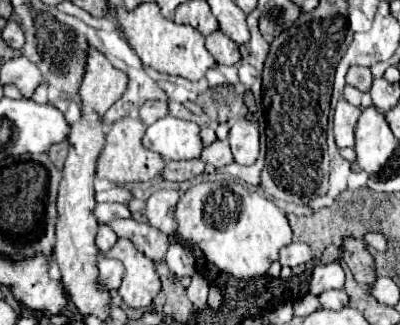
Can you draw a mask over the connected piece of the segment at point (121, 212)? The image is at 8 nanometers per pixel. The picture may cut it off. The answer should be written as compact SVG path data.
M105 202L105 204L97 204L95 206L95 218L99 220L99 224L107 224L115 218L129 218L129 210L125 204L111 204L111 202Z

